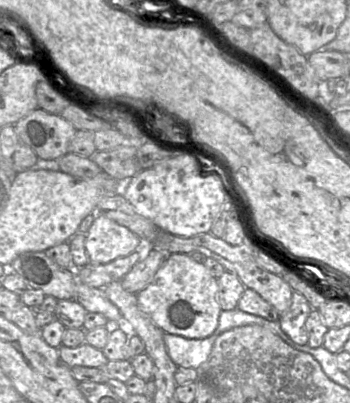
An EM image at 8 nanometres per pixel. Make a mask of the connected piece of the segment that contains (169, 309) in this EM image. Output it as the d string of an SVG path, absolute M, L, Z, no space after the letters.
M186 253L167 254L153 280L136 294L138 307L146 313L164 333L189 339L211 336L222 311L217 300L218 279L201 263Z

